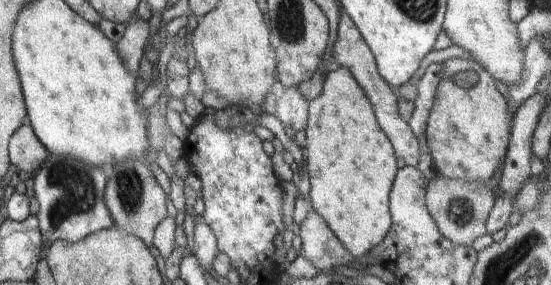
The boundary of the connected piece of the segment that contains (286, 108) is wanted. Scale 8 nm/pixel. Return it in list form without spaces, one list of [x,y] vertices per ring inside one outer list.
[[[297,87],[285,88],[283,96],[276,101],[276,113],[273,115],[278,118],[281,127],[292,126],[296,132],[305,130],[309,119],[309,102]]]

